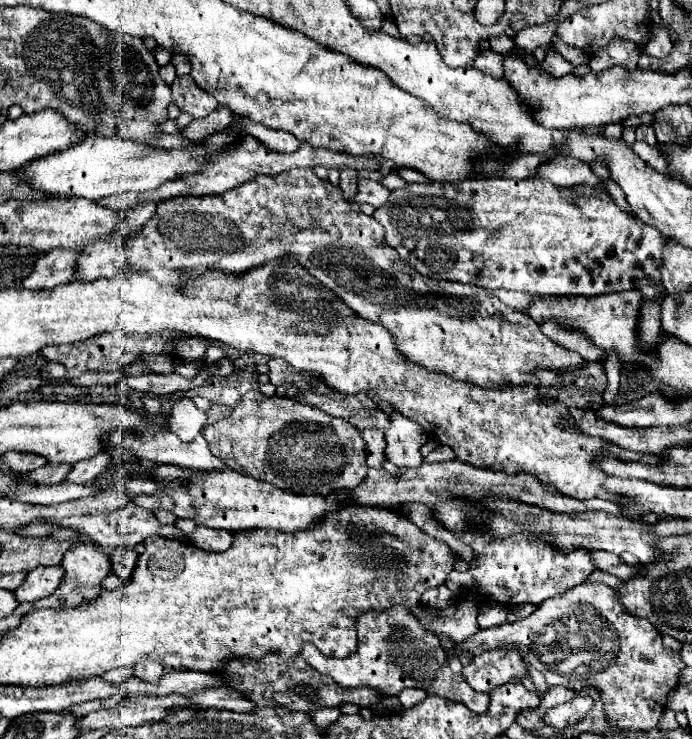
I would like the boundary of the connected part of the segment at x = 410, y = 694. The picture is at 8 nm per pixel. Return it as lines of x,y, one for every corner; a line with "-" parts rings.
406,688
406,690
402,690
400,692
400,702
402,702
402,706
404,708
412,708
412,706
416,706
420,700
424,700
424,696
426,696
426,692
422,692
420,688

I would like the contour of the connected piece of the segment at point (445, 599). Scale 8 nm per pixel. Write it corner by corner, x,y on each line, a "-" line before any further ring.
444,584
430,588
422,594
420,602
426,606
432,606
432,608
446,608
450,604
450,590

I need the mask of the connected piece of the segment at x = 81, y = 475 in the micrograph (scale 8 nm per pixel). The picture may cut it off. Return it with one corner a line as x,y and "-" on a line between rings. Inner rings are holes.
100,452
88,460
80,460
72,472
68,474
66,480
72,480
74,484
92,484
94,478
104,472
104,468
108,468
108,464
112,462
112,454
110,452

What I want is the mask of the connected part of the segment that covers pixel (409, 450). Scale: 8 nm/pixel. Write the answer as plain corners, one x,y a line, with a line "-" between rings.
390,414
390,428
386,436
386,460
398,468
418,468
422,464
420,446
428,440
424,430
402,414

